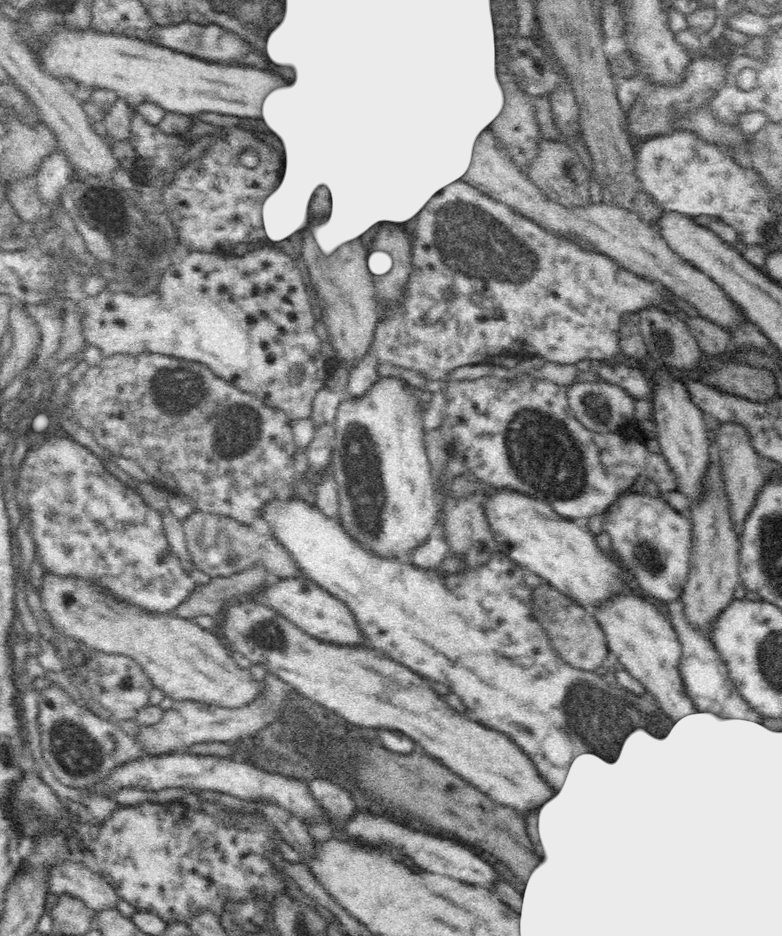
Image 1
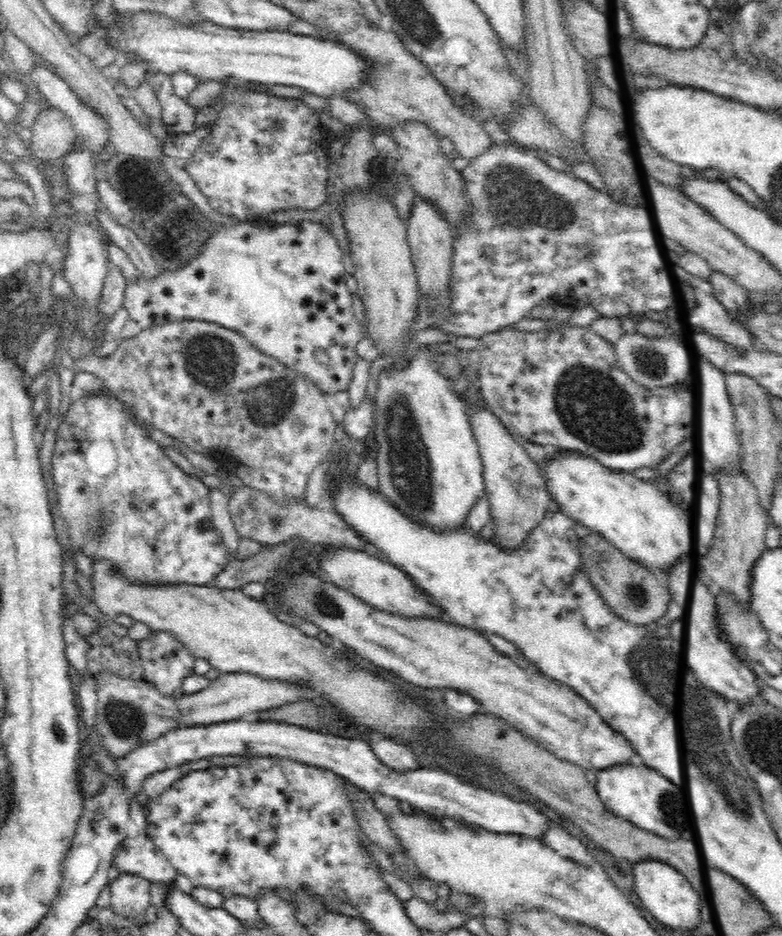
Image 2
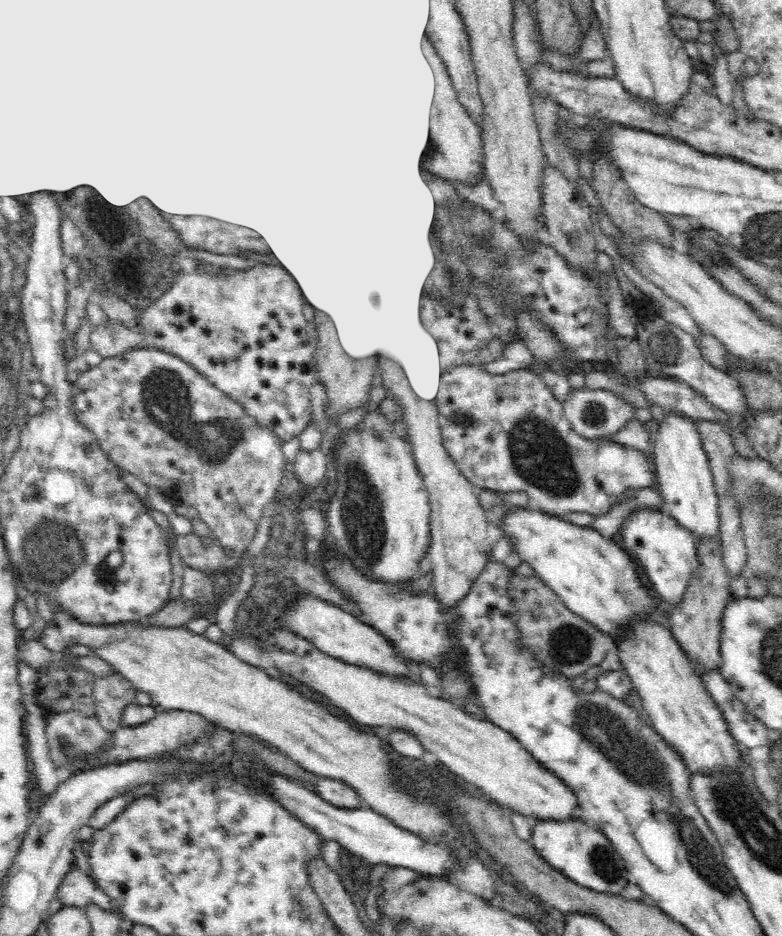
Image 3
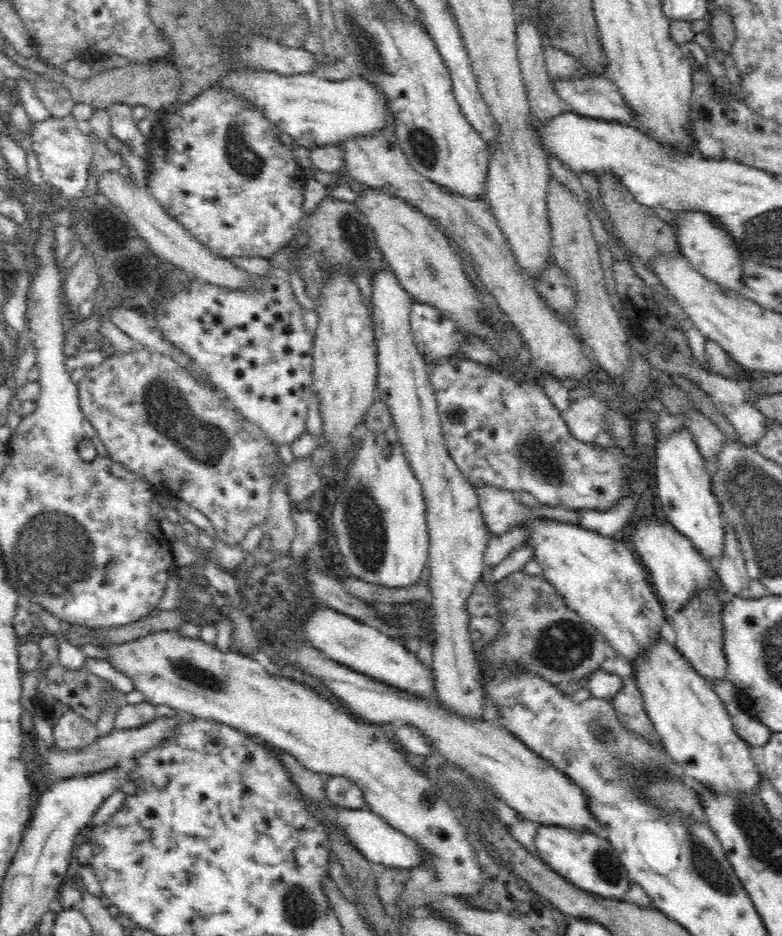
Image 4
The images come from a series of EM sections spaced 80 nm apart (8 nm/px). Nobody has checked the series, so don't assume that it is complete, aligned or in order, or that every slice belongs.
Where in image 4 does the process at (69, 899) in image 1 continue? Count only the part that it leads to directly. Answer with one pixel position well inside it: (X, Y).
(72, 930)

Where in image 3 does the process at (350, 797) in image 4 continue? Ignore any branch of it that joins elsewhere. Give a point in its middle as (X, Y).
(337, 793)

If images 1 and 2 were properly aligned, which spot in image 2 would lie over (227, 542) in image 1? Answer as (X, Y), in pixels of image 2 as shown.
(271, 508)

